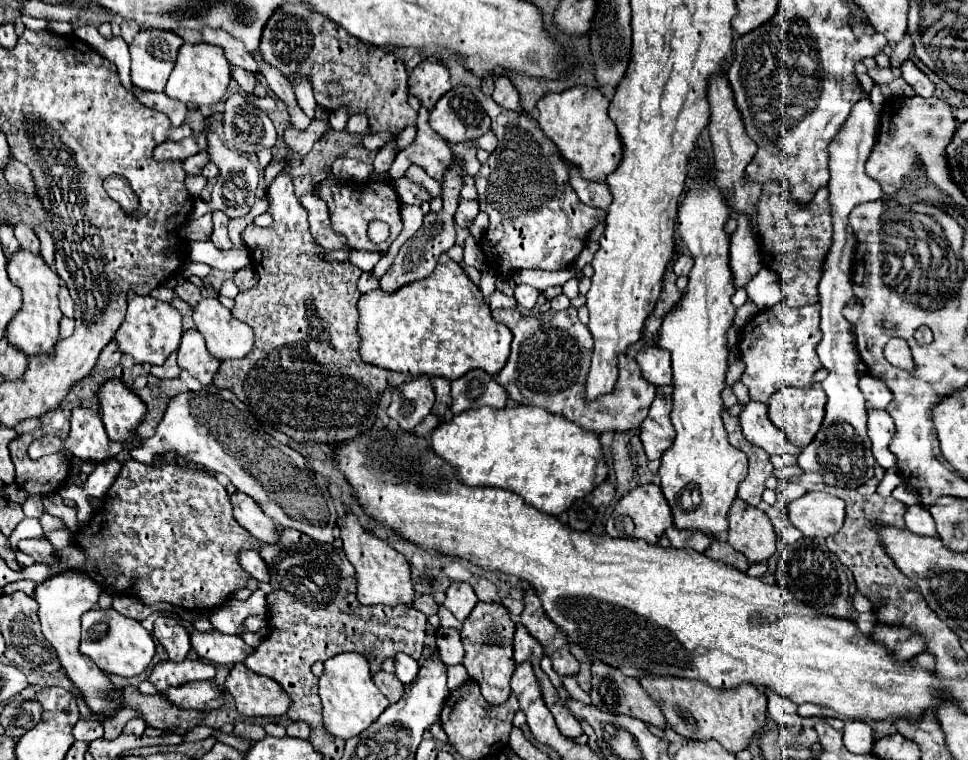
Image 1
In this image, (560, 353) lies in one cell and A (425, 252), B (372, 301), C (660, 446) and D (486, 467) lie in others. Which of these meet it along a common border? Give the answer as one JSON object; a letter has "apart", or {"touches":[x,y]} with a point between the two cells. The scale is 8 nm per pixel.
{"A":"apart","B":{"touches":[511,341]},"C":{"touches":[649,408]},"D":{"touches":[560,415]}}

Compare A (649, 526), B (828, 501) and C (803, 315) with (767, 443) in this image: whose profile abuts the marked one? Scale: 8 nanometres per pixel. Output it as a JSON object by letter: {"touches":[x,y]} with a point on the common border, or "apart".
{"A":"apart","B":"apart","C":{"touches":[758,401]}}

